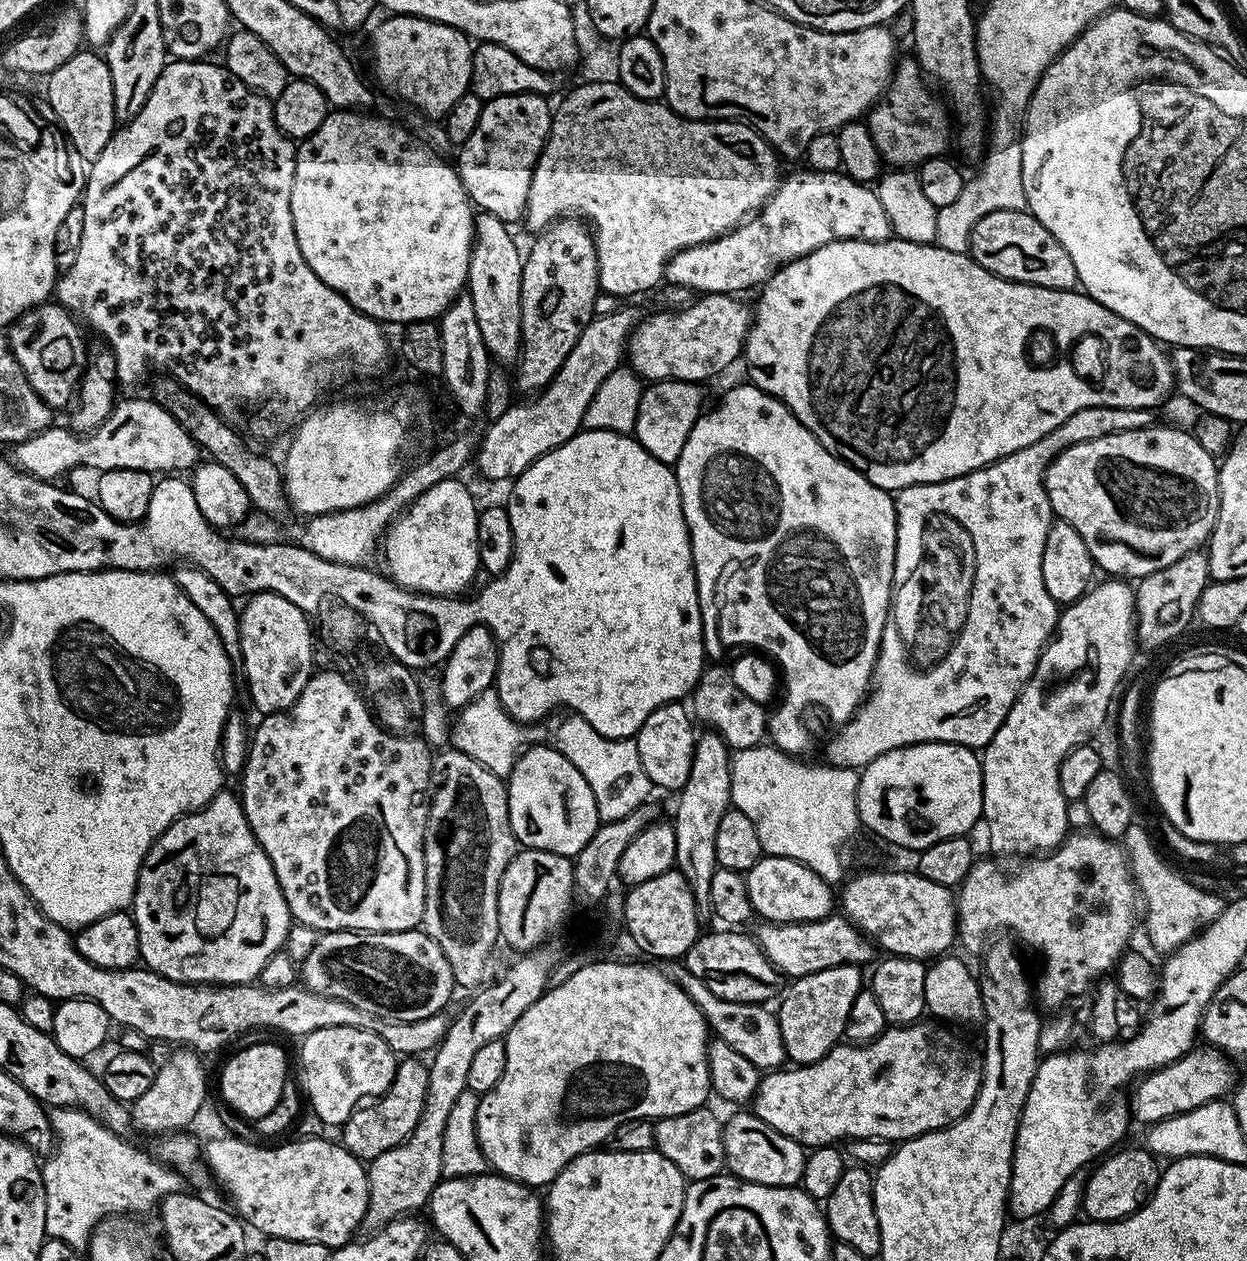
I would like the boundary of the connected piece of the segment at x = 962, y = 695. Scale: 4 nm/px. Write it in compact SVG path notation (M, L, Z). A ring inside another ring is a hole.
M1110 406L1083 408L1078 410L1078 414L1070 414L1070 418L1062 422L1062 426L1050 430L1046 438L1038 438L1038 442L1010 454L1005 460L997 460L995 464L989 464L986 468L968 472L953 480L943 480L937 484L915 484L909 488L899 489L895 493L896 565L892 579L892 602L888 605L888 620L884 624L884 633L880 639L880 653L876 655L876 668L872 672L870 691L865 695L864 703L856 709L856 713L839 725L840 732L833 734L823 756L827 763L834 768L862 770L870 762L874 762L874 758L895 748L906 748L909 744L957 744L973 750L987 748L994 734L998 734L998 726L1002 726L1006 714L1010 714L1010 706L1014 706L1018 694L1034 674L1044 647L1048 645L1056 631L1058 605L1054 598L1050 598L1046 582L1042 582L1042 550L1046 550L1046 534L1050 534L1054 523L1050 498L1044 489L1044 472L1050 461L1062 450L1078 442L1097 440L1115 432L1149 427L1153 423L1152 416L1151 411L1143 408Z

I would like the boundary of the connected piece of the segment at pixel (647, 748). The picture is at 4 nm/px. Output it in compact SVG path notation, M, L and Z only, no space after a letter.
M683 703L664 704L642 722L634 737L638 746L638 758L642 758L642 770L657 788L679 790L690 778L691 760L694 758L697 733L692 733L693 717Z

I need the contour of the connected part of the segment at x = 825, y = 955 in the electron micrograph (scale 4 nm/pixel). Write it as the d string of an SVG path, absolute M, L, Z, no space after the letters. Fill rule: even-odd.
M833 914L821 920L801 924L764 922L759 926L761 928L754 932L756 943L760 945L768 961L776 967L776 971L788 978L799 978L814 974L818 970L830 970L830 966L864 966L872 956L872 948L874 949L873 941L843 914Z

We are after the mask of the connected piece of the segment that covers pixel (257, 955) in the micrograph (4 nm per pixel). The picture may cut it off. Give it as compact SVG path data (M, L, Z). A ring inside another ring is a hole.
M227 790L217 792L215 798L198 811L181 816L152 843L152 849L146 854L144 864L140 868L140 876L136 879L134 915L140 939L140 960L147 967L159 976L165 976L171 980L178 980L186 984L215 984L217 986L253 983L266 966L268 959L285 947L288 930L294 923L292 915L288 912L286 898L278 886L278 878L270 866L270 858L266 858L262 846L250 830L243 803L237 797L235 800Z

